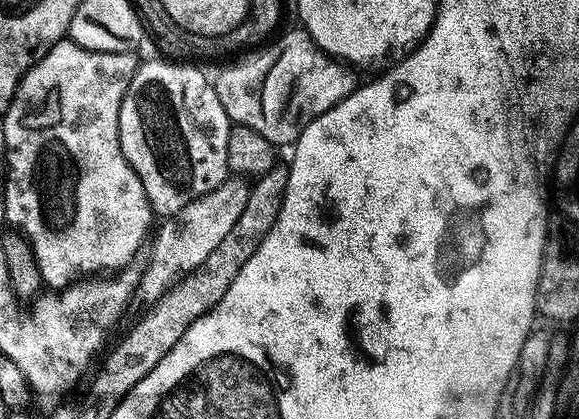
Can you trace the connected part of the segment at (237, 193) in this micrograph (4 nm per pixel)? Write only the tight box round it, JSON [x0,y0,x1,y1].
[136,178,251,302]

